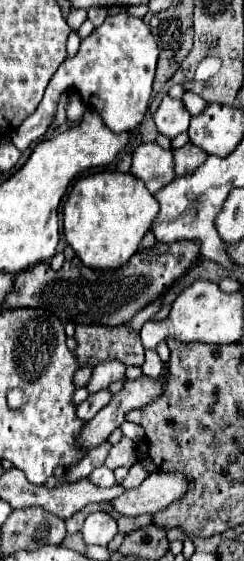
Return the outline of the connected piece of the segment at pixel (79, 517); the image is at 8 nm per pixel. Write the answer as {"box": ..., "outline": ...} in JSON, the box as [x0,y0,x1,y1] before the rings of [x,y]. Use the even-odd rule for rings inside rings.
{"box":[66,501,113,535],"outline":[[[106,501],[106,502],[104,502],[103,504],[100,504],[100,505],[98,505],[98,503],[92,504],[92,505],[87,505],[79,513],[77,513],[76,515],[68,518],[66,520],[67,534],[71,535],[71,534],[74,534],[74,533],[78,532],[82,527],[83,521],[85,520],[85,518],[90,513],[92,513],[94,511],[102,510],[106,507],[108,509],[113,509],[110,504],[111,504],[110,501]]]}

